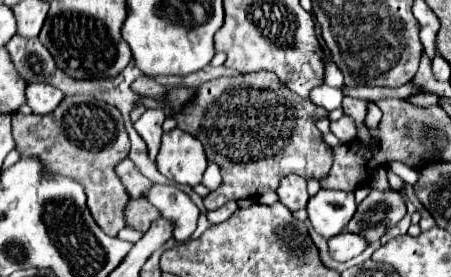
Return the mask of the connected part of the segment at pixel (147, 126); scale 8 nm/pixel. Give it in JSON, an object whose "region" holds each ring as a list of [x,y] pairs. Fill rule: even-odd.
{"region":[[[146,110],[136,122],[134,128],[142,136],[142,140],[148,146],[148,156],[152,162],[156,162],[158,148],[162,142],[162,122],[166,120],[166,114],[162,110]]]}

